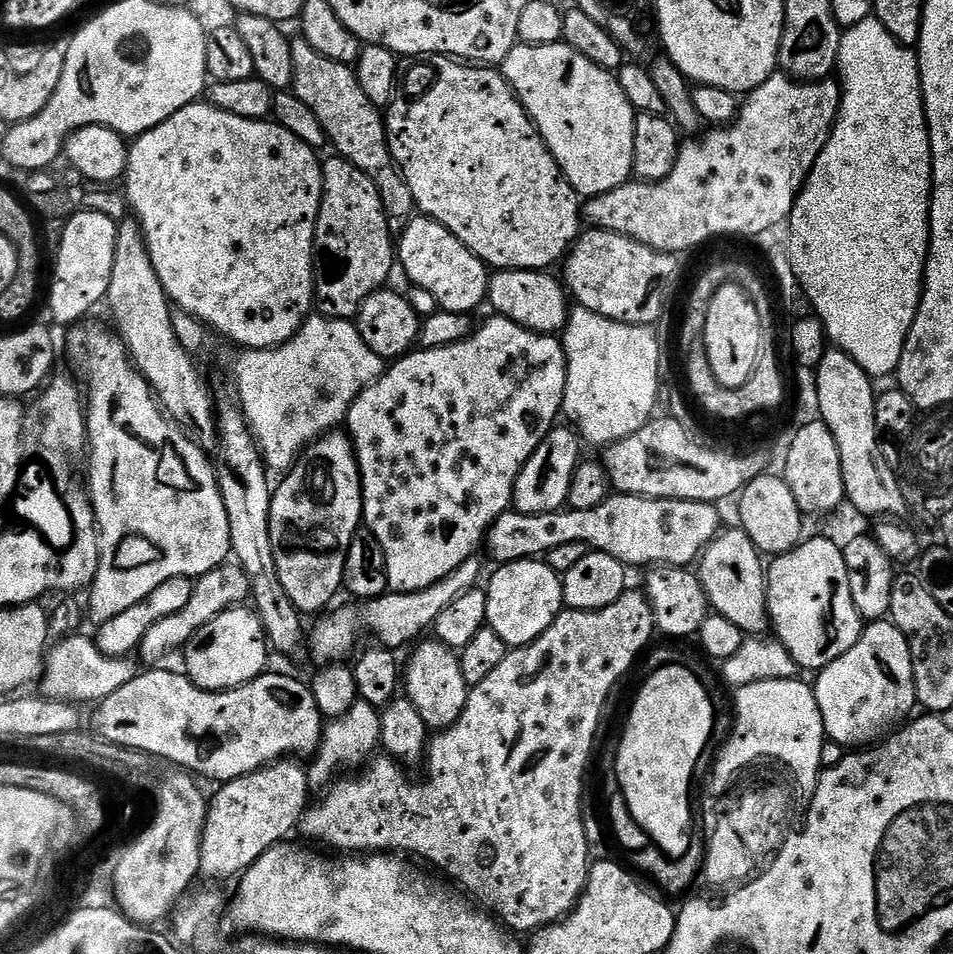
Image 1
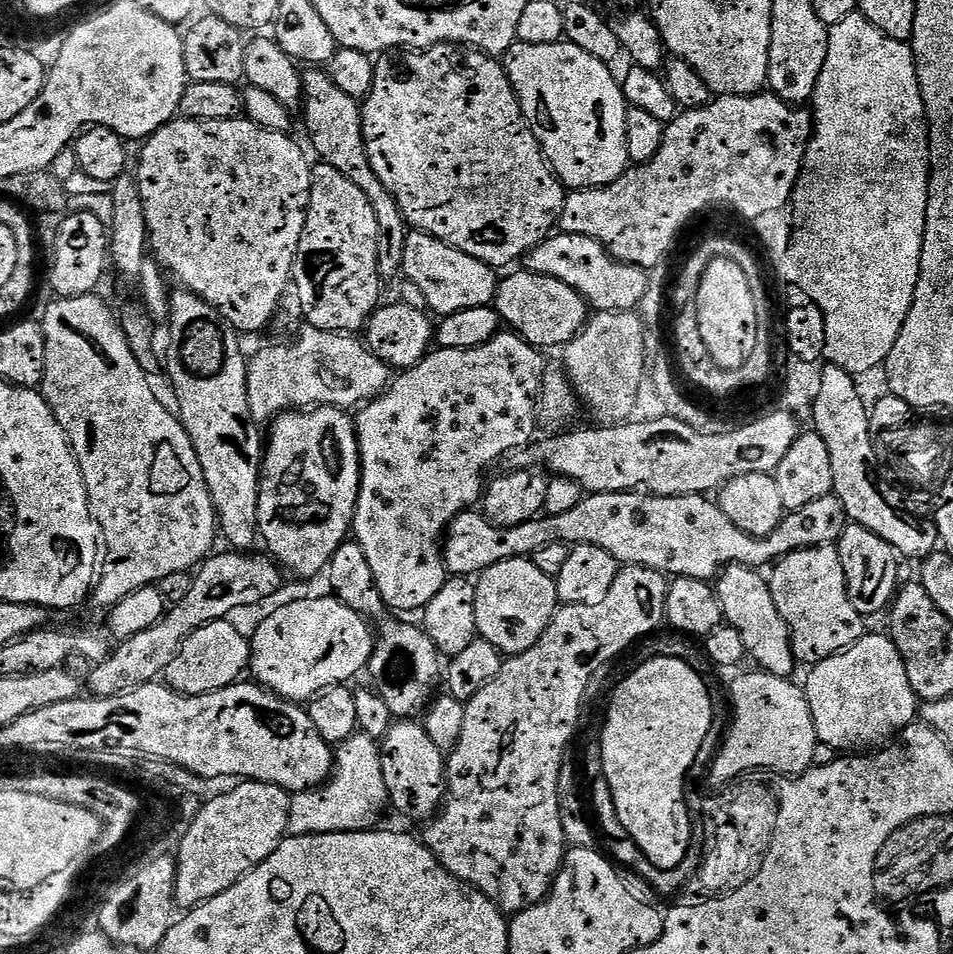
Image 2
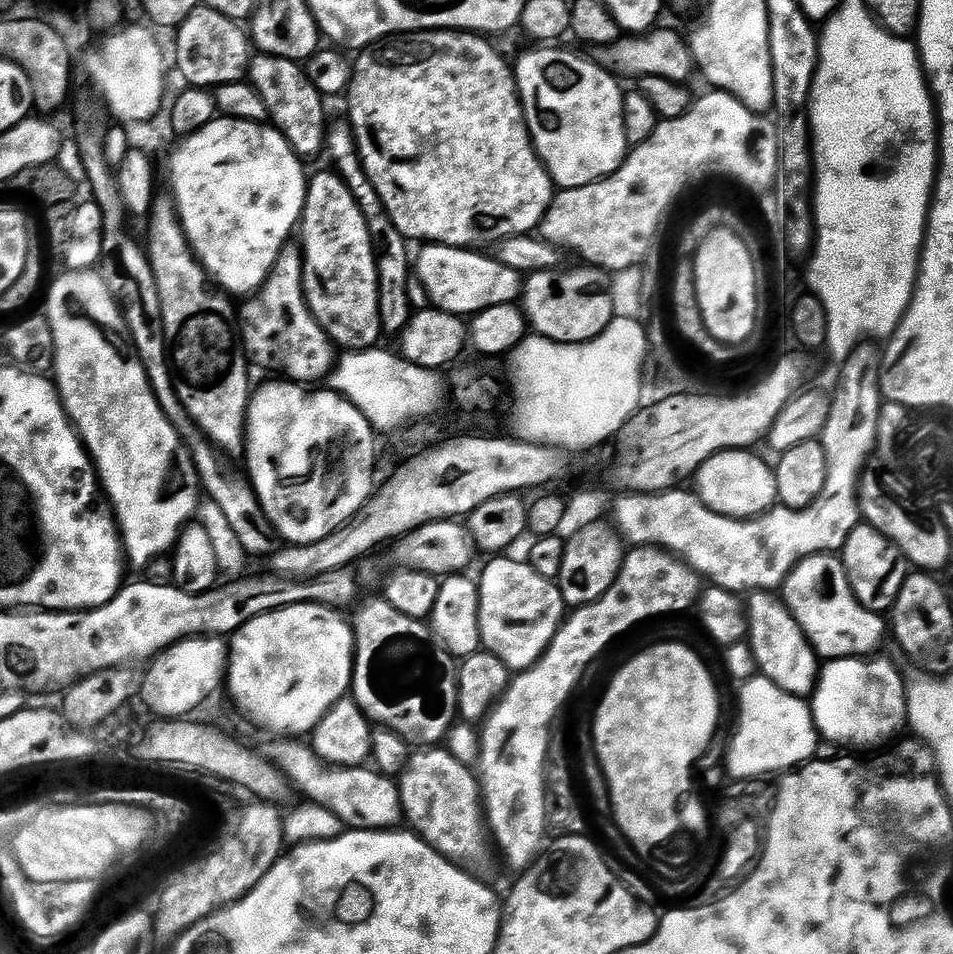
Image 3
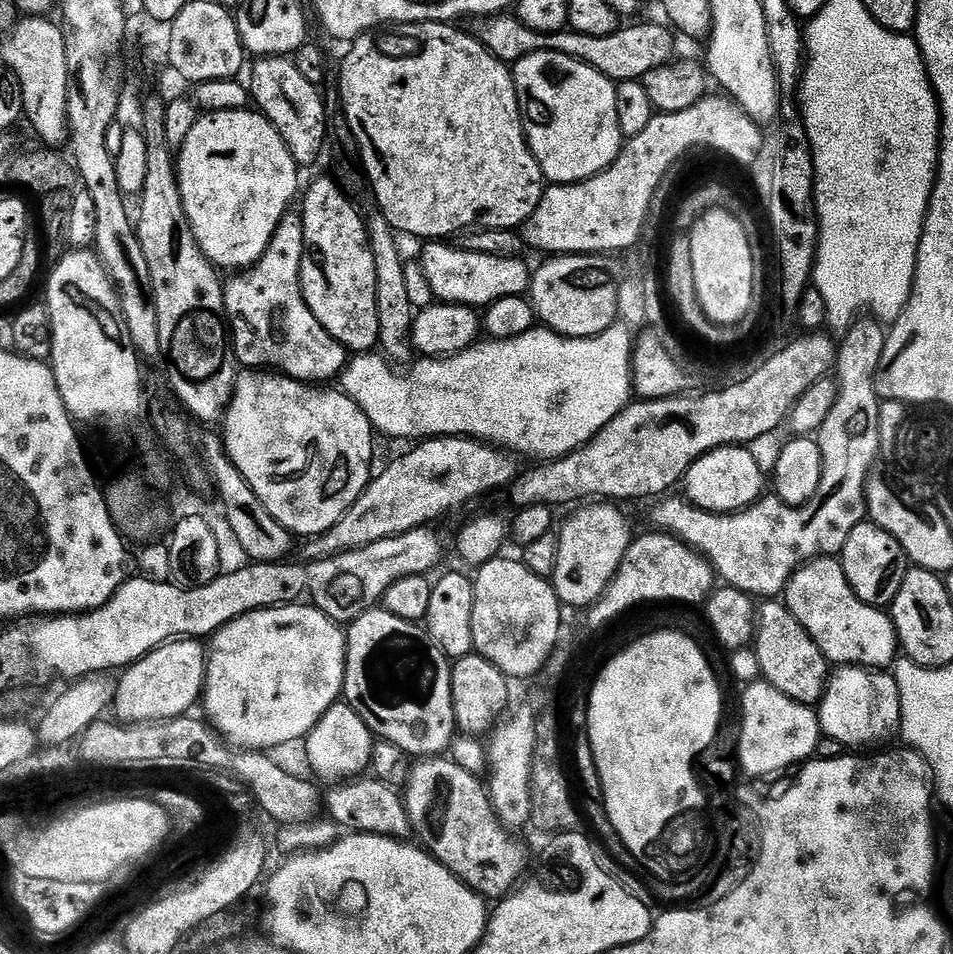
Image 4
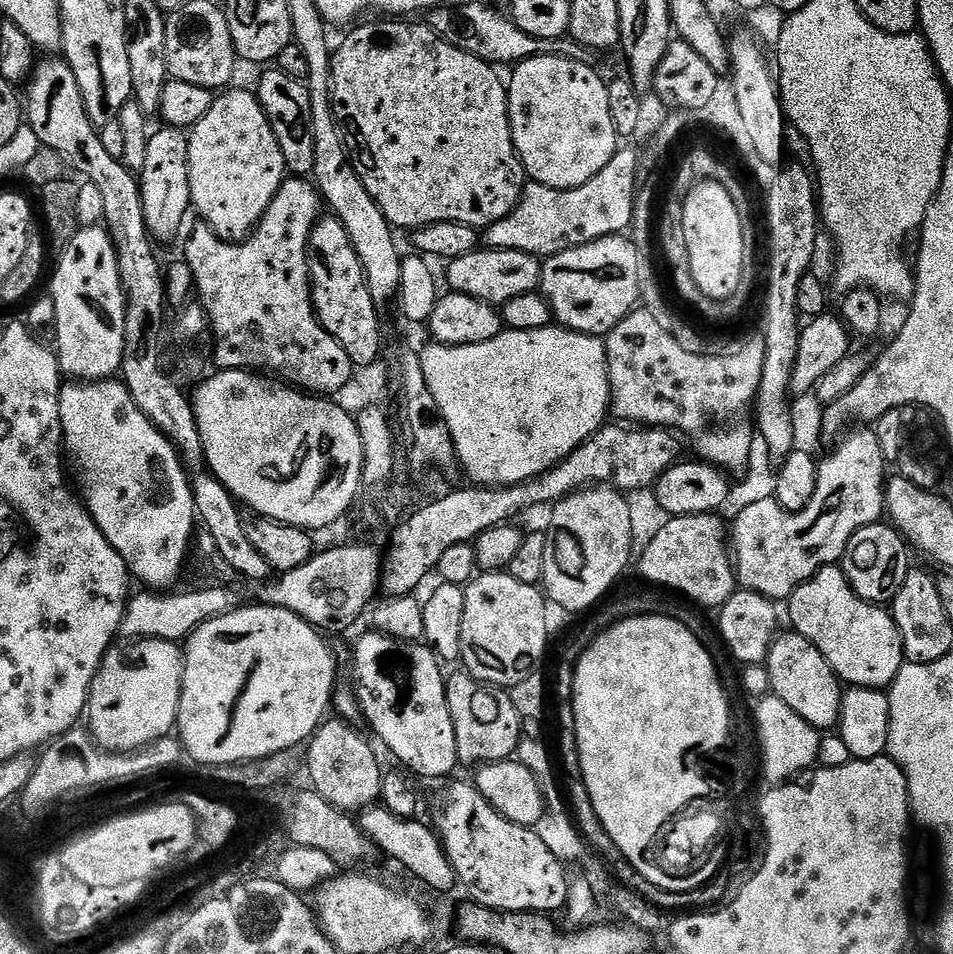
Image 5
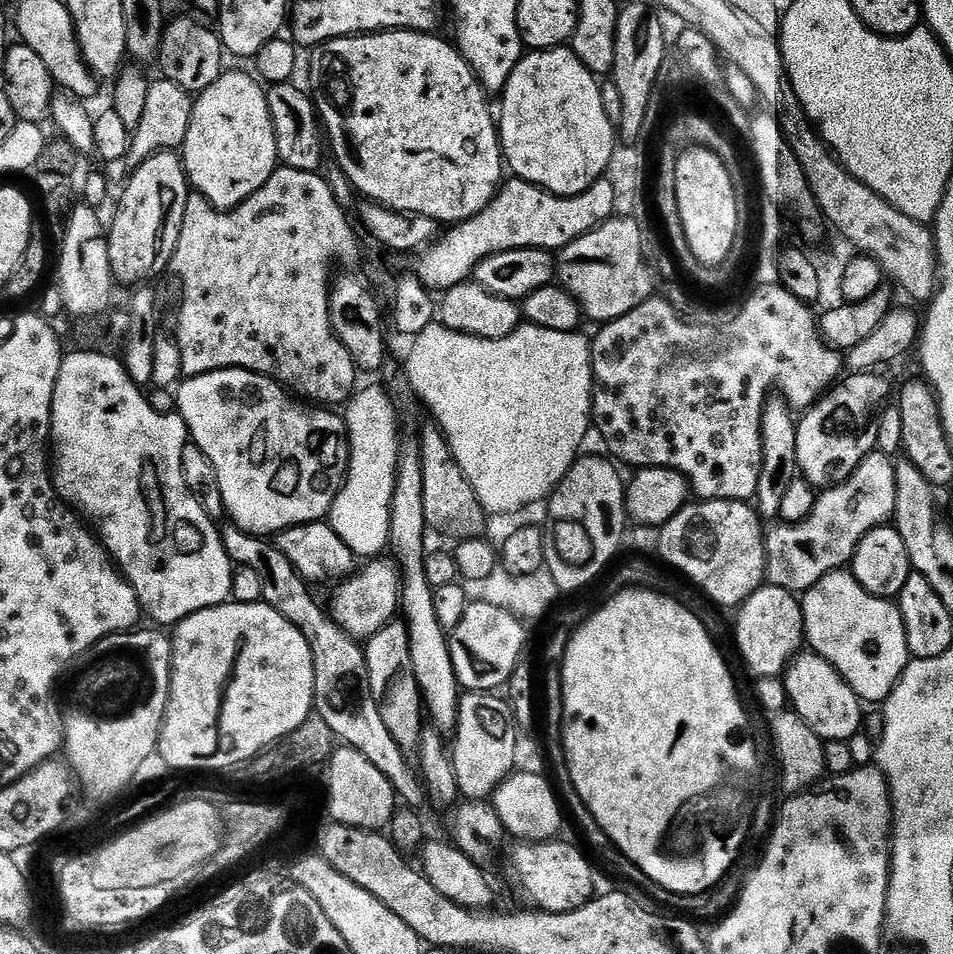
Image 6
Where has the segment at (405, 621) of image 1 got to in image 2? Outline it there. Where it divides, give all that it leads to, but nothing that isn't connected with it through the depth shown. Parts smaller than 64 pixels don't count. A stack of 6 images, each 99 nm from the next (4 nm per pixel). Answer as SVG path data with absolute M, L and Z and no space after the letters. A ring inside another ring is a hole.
M331 596L321 600L296 600L277 612L272 612L256 628L256 637L251 637L251 671L256 671L255 679L265 688L284 696L288 700L308 702L325 690L347 685L360 671L368 667L374 645L374 632L368 629L365 617Z

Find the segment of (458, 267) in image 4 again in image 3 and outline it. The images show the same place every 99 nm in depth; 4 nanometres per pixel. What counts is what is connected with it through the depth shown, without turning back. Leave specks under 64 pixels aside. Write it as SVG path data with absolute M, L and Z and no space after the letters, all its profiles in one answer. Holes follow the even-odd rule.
M425 243L420 253L414 256L414 276L422 282L429 301L441 312L451 312L461 318L486 310L490 306L502 306L519 301L522 296L521 273L510 270L510 266L500 263L499 259L483 256L483 251L466 248L452 248L448 244Z

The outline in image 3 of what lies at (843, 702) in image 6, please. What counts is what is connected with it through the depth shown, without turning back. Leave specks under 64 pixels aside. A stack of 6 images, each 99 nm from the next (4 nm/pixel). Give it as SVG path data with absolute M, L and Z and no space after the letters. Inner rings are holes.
M756 590L747 597L748 618L747 639L752 646L757 669L767 680L772 680L779 688L801 698L811 697L816 691L818 677L822 671L821 661L812 644L804 636L798 622L788 611L783 599L776 600L771 591Z

